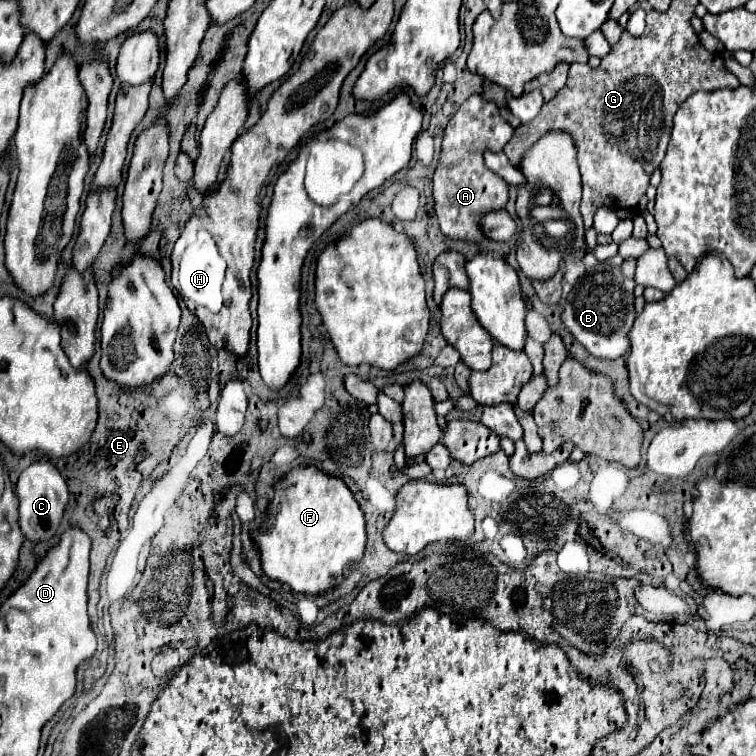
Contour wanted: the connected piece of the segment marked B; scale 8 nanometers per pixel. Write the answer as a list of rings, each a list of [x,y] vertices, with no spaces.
[[[605,261],[597,263],[591,271],[587,271],[561,305],[561,319],[565,327],[593,357],[617,359],[627,355],[629,351],[627,333],[635,321],[633,289],[635,279],[625,277],[619,267],[613,267],[609,261]]]

